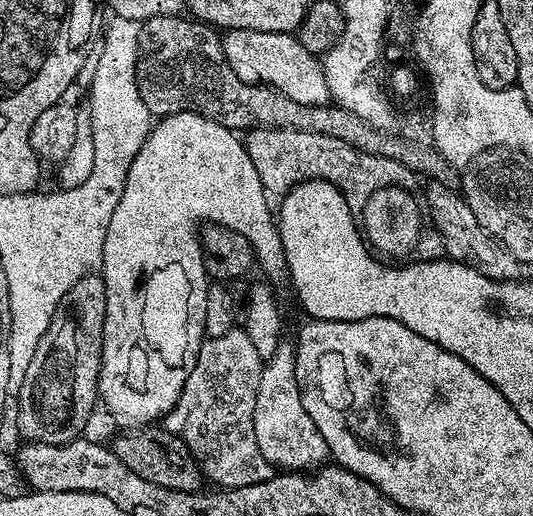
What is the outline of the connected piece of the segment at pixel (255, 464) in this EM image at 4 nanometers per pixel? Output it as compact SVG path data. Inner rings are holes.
M243 328L206 338L175 408L163 419L163 429L185 441L202 475L208 481L210 478L214 487L238 490L247 484L259 484L275 473L275 467L259 452L259 444L255 444L253 409L262 365L251 336Z

